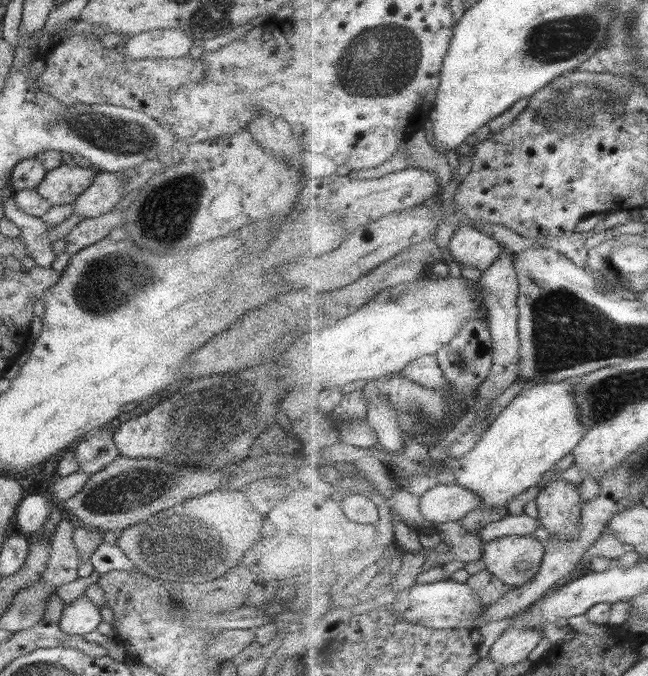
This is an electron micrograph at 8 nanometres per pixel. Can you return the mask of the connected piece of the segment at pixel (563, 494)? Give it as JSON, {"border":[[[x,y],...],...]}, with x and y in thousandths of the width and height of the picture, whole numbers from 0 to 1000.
{"border":[[[855,710],[830,731],[838,778],[853,796],[870,802],[889,799],[898,790],[898,751],[903,740],[889,712]]]}

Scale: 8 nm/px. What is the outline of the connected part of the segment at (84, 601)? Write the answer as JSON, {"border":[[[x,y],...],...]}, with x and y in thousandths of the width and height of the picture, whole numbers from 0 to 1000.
{"border":[[[123,880],[100,895],[93,914],[93,930],[102,936],[130,939],[145,935],[154,920],[157,920],[154,898],[144,893],[133,880]]]}

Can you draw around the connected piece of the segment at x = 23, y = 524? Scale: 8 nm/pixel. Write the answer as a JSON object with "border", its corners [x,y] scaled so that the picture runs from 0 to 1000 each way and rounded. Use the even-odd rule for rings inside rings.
{"border":[[[62,731],[40,734],[25,751],[23,778],[37,791],[59,790],[68,772],[74,769],[77,751],[80,751],[80,744],[74,741],[74,734]]]}

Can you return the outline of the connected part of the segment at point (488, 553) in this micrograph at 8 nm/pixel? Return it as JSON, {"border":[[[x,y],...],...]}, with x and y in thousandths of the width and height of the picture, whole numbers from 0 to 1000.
{"border":[[[824,791],[779,793],[750,806],[744,827],[753,845],[769,852],[785,868],[795,870],[821,862],[835,849],[843,818],[844,808]]]}

